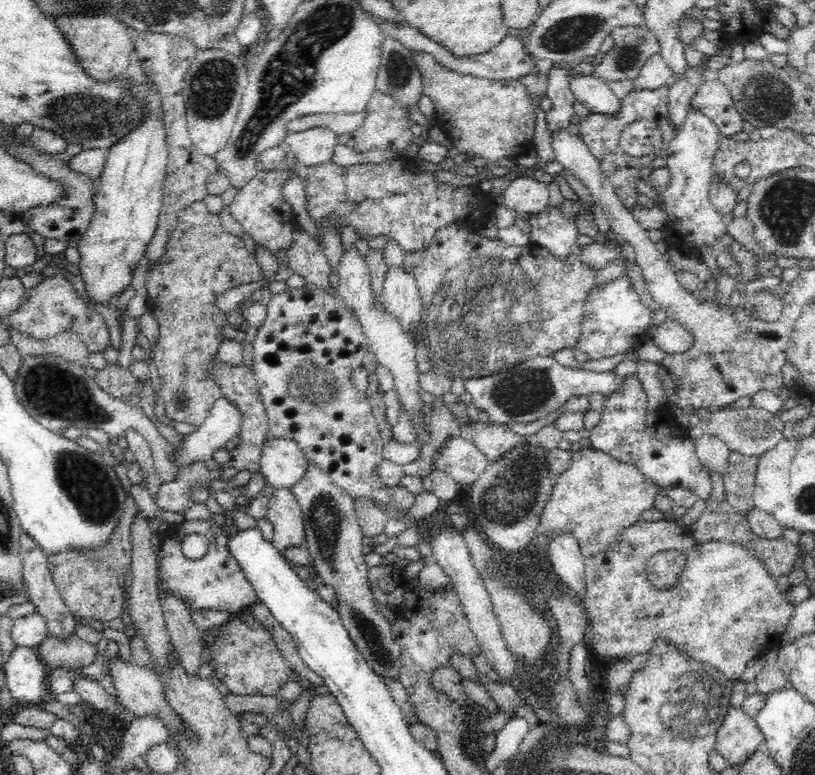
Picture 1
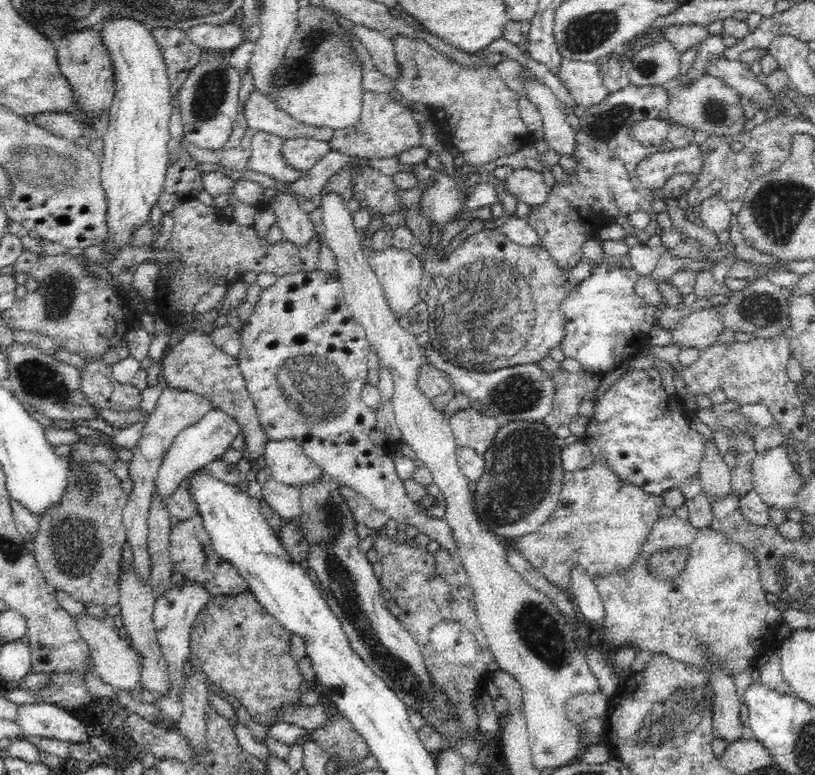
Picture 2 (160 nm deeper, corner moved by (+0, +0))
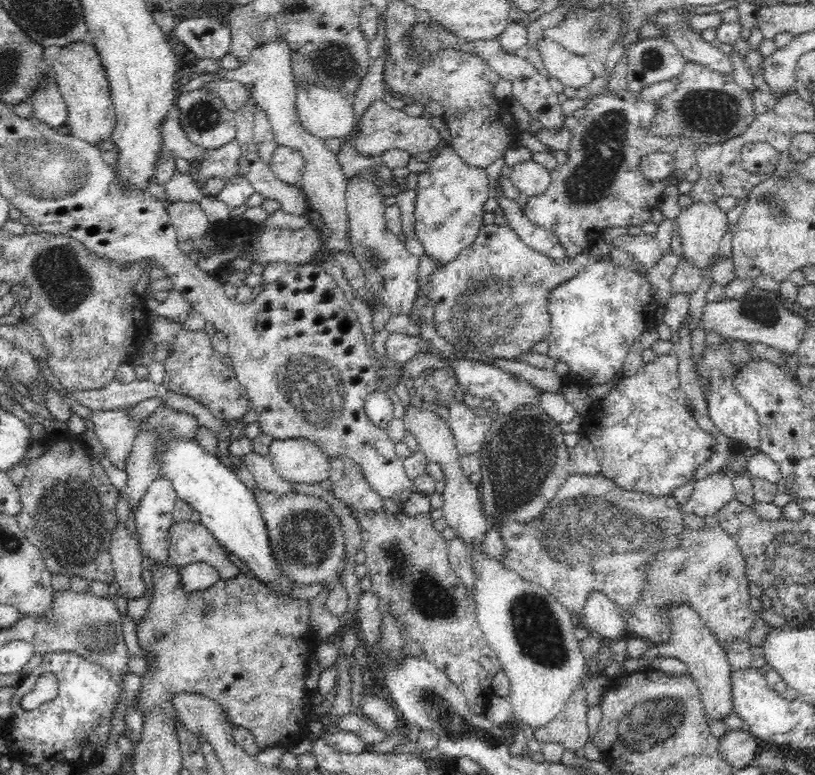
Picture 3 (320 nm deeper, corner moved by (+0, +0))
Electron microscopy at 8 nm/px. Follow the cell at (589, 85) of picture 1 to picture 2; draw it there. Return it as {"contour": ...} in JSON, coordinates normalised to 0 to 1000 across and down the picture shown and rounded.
{"contour":[[[690,75],[685,98],[699,117],[708,135],[724,137],[741,132],[748,119],[741,112],[735,85],[731,81],[710,80]]]}

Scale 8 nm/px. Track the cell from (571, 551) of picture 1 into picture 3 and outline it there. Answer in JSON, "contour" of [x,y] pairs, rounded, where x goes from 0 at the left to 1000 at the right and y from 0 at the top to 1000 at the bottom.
{"contour":[[[728,763],[720,773],[717,788],[719,812],[742,828],[768,823],[768,801],[761,797],[760,785],[736,764]]]}

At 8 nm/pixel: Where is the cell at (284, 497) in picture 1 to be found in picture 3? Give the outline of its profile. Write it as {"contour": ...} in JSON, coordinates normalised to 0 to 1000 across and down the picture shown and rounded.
{"contour":[[[309,582],[296,594],[297,599],[312,613],[317,631],[341,636],[341,639],[363,635],[361,623],[351,622],[341,612],[331,587],[319,587]]]}

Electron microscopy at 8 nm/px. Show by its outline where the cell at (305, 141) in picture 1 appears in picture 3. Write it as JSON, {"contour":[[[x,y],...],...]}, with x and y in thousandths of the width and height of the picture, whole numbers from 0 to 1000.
{"contour":[[[341,187],[329,213],[341,234],[351,239],[366,239],[372,226],[374,206],[364,194]]]}

